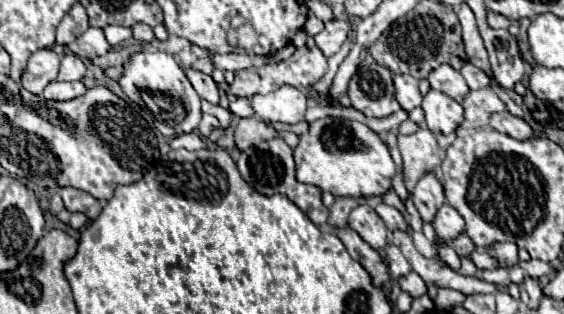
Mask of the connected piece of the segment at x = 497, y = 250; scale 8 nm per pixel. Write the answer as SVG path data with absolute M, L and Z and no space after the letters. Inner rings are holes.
M513 243L493 245L493 247L489 249L489 253L499 259L501 267L511 267L511 265L515 265L515 263L519 261L519 257L517 257L517 245L513 245Z

